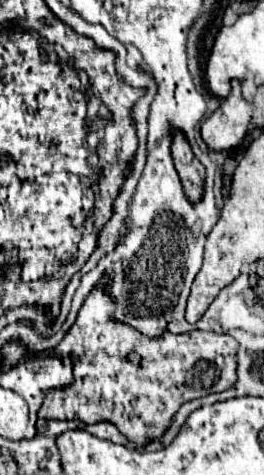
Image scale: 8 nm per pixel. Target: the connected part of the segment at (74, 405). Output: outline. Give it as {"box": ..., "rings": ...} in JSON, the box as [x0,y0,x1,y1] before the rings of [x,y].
{"box":[40,278,238,438],"rings":[[[106,278],[88,294],[84,300],[76,324],[60,342],[60,350],[70,350],[74,362],[74,382],[68,390],[52,390],[44,400],[40,410],[40,418],[54,418],[54,420],[78,420],[84,424],[96,422],[112,422],[120,432],[124,430],[152,430],[152,426],[160,426],[156,430],[158,438],[164,434],[164,426],[170,426],[178,408],[194,398],[208,396],[212,392],[212,384],[216,380],[218,368],[226,368],[226,390],[236,382],[236,352],[238,342],[228,334],[216,332],[202,332],[192,330],[186,334],[164,334],[164,338],[144,338],[140,332],[132,330],[130,326],[118,324],[110,318],[112,314],[112,298],[104,292],[108,284]]]}

